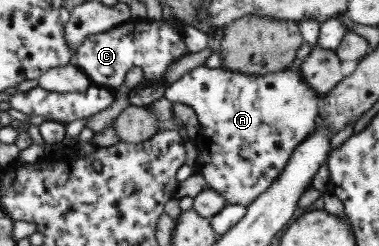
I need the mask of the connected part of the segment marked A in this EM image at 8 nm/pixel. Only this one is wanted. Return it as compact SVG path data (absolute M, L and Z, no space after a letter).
M196 66L185 72L178 80L164 88L163 97L170 103L178 102L191 107L200 125L200 147L195 158L196 173L204 178L213 190L229 205L248 206L266 191L288 163L294 148L314 130L314 120L318 116L318 93L314 93L302 81L295 66L258 75L234 73L230 69Z

